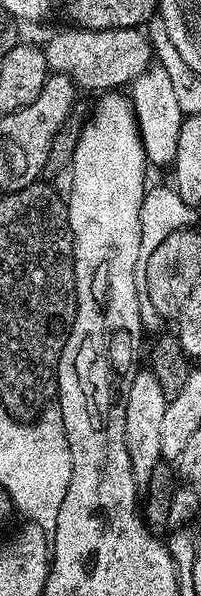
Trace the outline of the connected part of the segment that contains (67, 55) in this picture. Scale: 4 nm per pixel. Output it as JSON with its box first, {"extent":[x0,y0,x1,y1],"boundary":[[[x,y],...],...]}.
{"extent":[43,27,154,91],"boundary":[[[69,27],[66,33],[57,33],[43,45],[48,68],[71,78],[82,90],[117,91],[143,75],[154,60],[153,49],[141,29],[78,29]]]}

